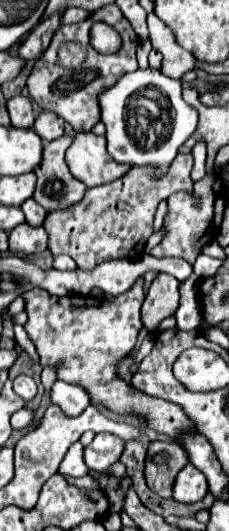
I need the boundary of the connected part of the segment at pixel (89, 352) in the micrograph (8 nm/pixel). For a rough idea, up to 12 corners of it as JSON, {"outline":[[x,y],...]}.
{"outline":[[143,278],[115,298],[25,292],[41,366],[93,404],[193,430],[177,404],[115,376],[135,348]]}

